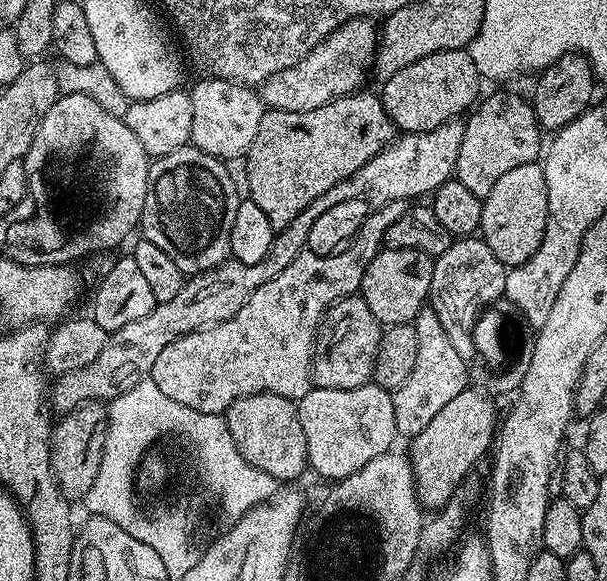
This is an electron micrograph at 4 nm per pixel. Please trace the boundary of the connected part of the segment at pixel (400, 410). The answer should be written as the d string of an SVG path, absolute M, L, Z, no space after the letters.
M425 305L414 320L414 326L418 333L418 357L414 361L414 369L410 377L395 391L391 392L394 405L394 421L396 433L400 437L411 437L422 433L430 420L437 415L444 406L458 393L462 393L469 386L469 364L458 352L454 345L450 345L450 337L446 337L446 329L438 321L438 317L432 312L431 306Z

